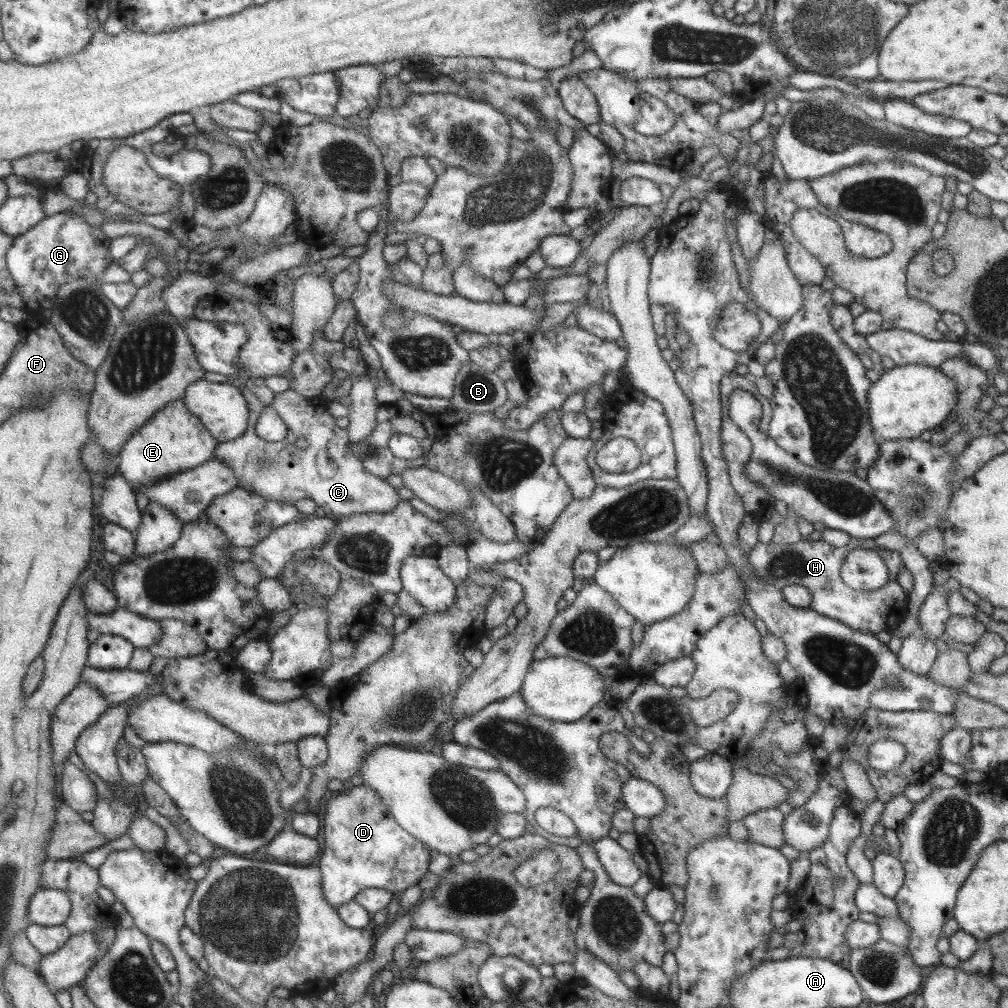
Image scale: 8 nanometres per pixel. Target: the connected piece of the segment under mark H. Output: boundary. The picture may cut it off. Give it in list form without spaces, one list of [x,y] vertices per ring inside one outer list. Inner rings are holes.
[[[801,538],[798,542],[794,544],[774,544],[772,542],[763,542],[760,540],[754,548],[748,549],[748,566],[752,567],[752,573],[762,579],[763,584],[767,586],[776,586],[779,590],[784,589],[784,586],[790,584],[798,584],[804,586],[810,593],[812,597],[812,602],[810,608],[814,612],[822,614],[822,616],[827,616],[828,618],[833,618],[843,622],[863,633],[875,634],[880,632],[880,630],[886,630],[893,634],[896,632],[900,623],[905,619],[906,614],[908,614],[908,596],[905,589],[898,582],[898,575],[902,572],[904,567],[908,567],[902,560],[901,554],[897,550],[888,550],[886,548],[878,547],[878,544],[873,542],[873,539],[854,539],[849,546],[835,547],[824,540],[808,540]],[[859,546],[867,547],[877,547],[878,553],[882,555],[882,559],[886,561],[886,566],[888,567],[888,582],[886,582],[883,588],[874,591],[854,591],[850,589],[841,579],[841,568],[842,559],[850,553],[852,548],[858,548]]]

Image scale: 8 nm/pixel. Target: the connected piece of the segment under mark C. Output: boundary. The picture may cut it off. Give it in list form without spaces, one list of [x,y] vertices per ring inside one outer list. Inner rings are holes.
[[[240,385],[240,389],[248,403],[247,429],[243,436],[219,443],[214,454],[214,457],[232,468],[240,487],[246,488],[246,490],[254,492],[258,496],[264,496],[266,500],[276,500],[276,502],[293,505],[296,500],[309,498],[314,500],[320,508],[323,508],[327,516],[334,518],[363,512],[390,512],[393,508],[398,507],[401,499],[398,490],[390,485],[386,479],[368,472],[362,465],[362,461],[353,456],[353,452],[349,450],[351,441],[349,440],[348,431],[345,428],[338,427],[336,418],[328,412],[328,401],[302,396],[294,389],[275,393],[274,400],[269,406],[272,406],[278,412],[278,416],[286,423],[288,434],[287,438],[281,442],[267,442],[259,438],[255,431],[256,422],[266,405],[258,399],[258,396],[254,395],[252,390],[248,390],[243,385]],[[300,438],[308,442],[308,447],[303,450],[295,445]]]

